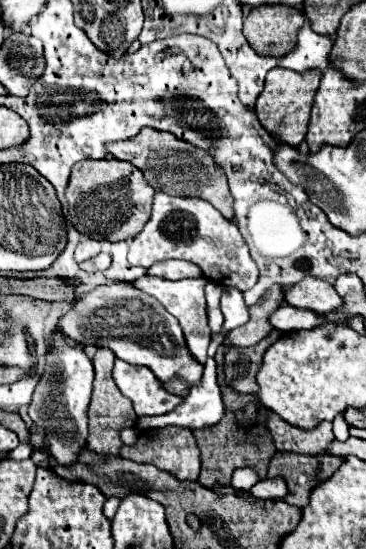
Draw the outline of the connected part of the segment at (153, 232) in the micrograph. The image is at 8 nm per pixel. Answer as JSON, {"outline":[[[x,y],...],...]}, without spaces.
{"outline":[[[156,193],[150,221],[142,233],[130,241],[128,261],[132,265],[148,269],[150,265],[166,259],[190,261],[202,269],[202,275],[208,277],[208,281],[218,285],[226,285],[224,281],[232,279],[228,285],[240,291],[252,289],[258,281],[258,267],[248,253],[248,245],[242,239],[238,225],[234,221],[226,221],[218,209],[198,197],[172,197]]]}

